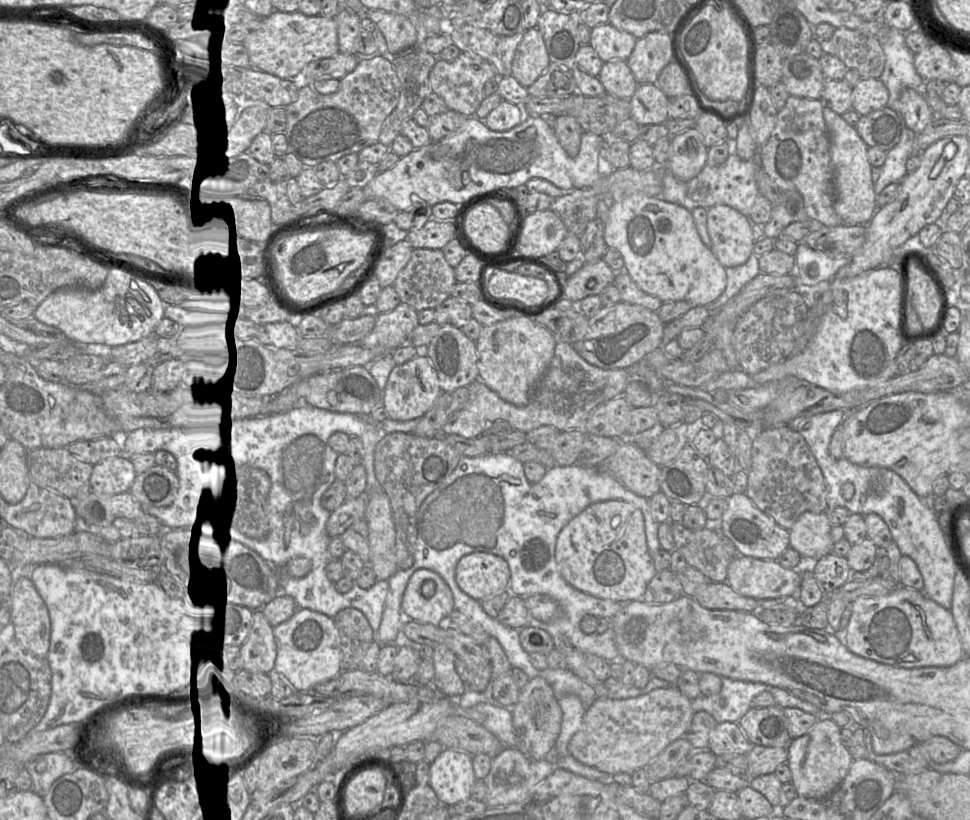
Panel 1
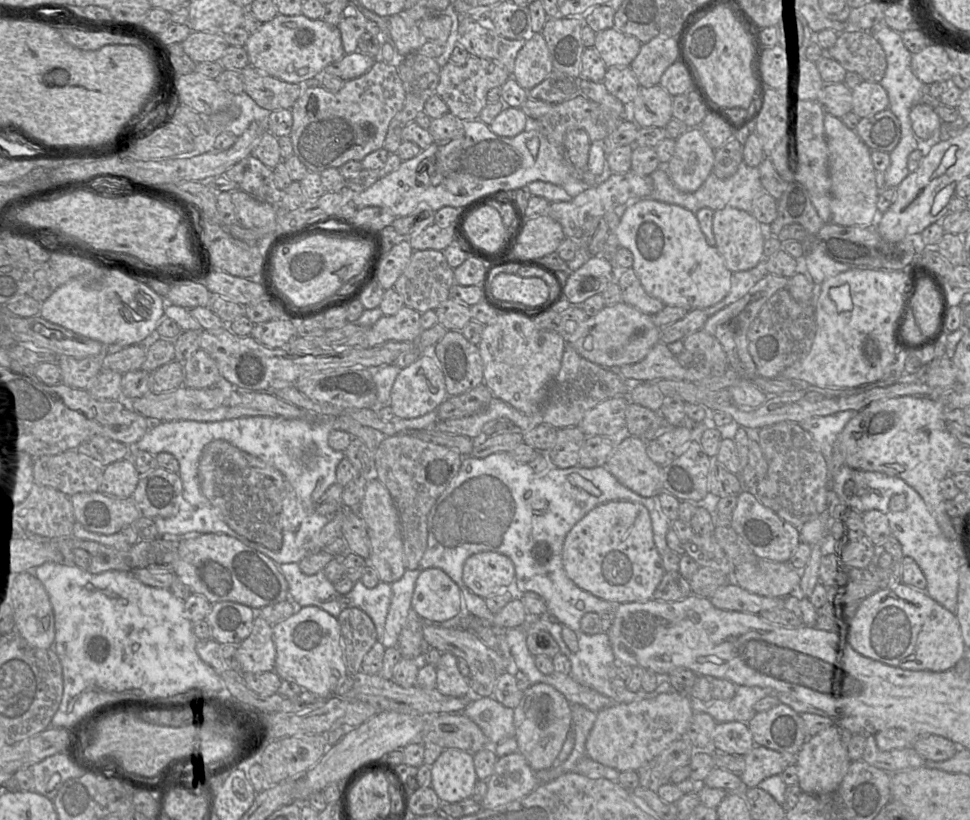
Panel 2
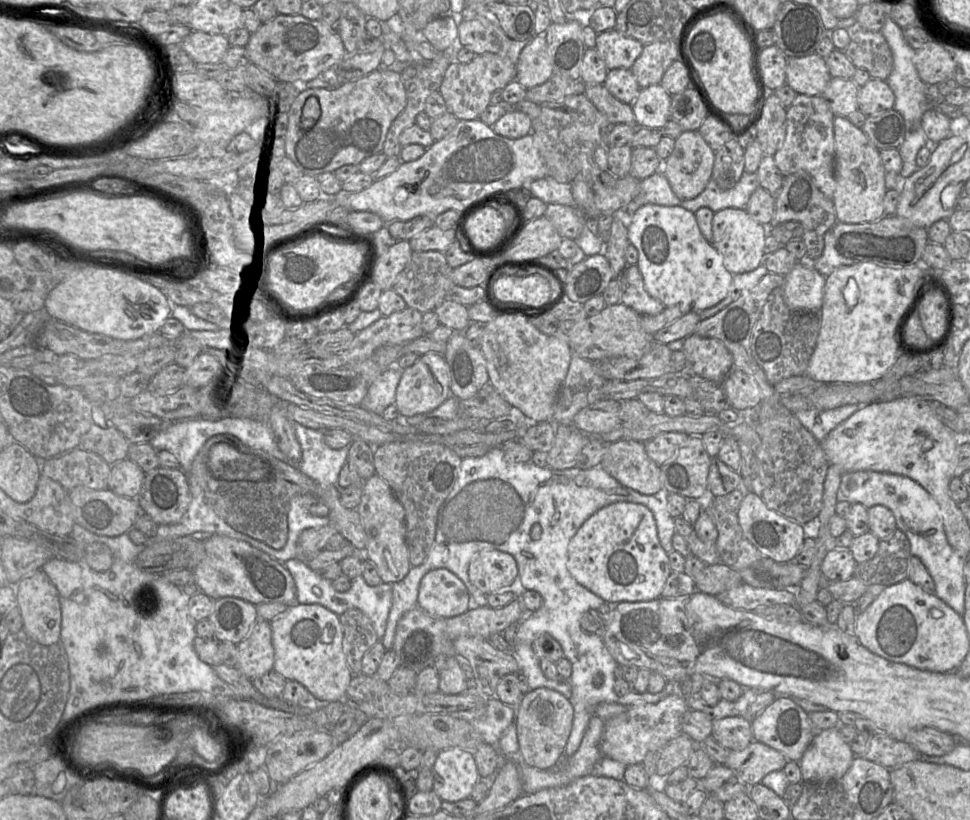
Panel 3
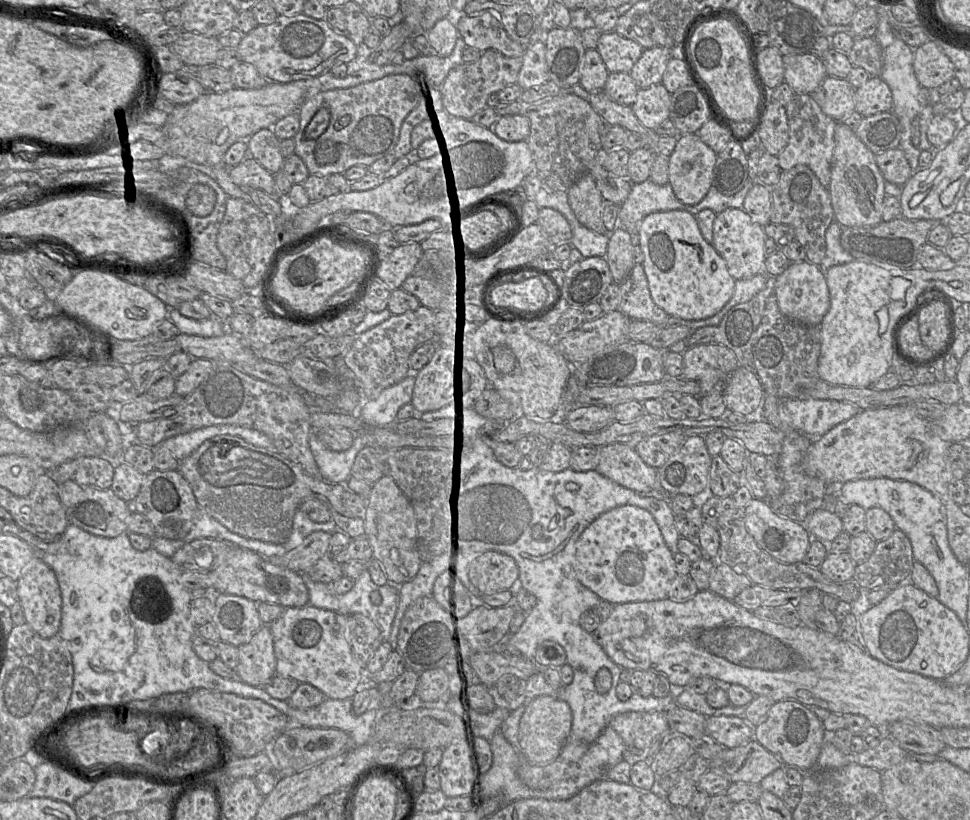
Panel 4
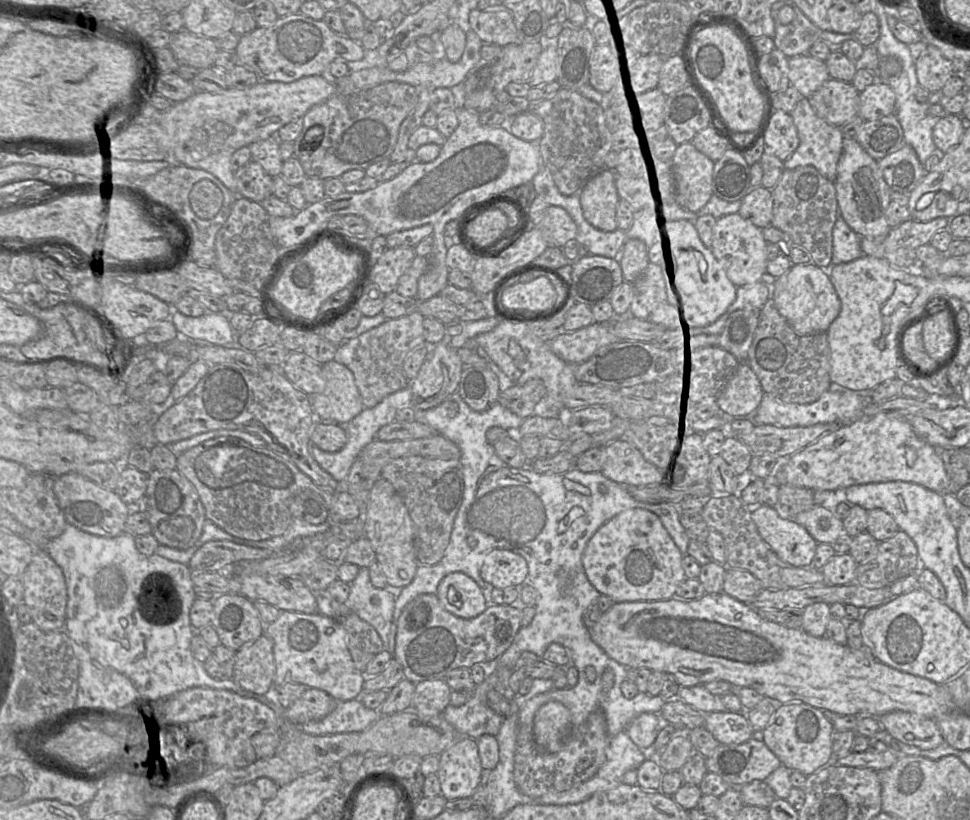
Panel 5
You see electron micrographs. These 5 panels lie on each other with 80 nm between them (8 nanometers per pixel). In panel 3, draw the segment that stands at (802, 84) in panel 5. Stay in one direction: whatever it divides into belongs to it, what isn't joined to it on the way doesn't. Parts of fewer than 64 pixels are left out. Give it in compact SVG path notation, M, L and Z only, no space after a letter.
M815 53L787 61L786 83L797 94L821 96L830 78L825 58Z

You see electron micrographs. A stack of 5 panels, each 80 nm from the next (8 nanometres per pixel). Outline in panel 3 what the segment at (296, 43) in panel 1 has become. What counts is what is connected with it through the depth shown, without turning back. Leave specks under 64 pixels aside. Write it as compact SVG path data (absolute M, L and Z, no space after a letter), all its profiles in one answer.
M277 14L250 34L244 48L249 63L275 80L295 85L306 85L316 78L321 78L326 70L339 66L347 57L338 31L330 29L322 20L310 20L302 14Z

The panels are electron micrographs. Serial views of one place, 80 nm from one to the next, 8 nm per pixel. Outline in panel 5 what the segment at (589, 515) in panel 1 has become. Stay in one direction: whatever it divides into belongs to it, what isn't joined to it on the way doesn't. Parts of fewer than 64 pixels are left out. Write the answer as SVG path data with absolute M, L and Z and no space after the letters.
M632 508L601 524L585 542L582 564L587 579L614 603L668 600L685 580L680 550L660 519L650 511Z

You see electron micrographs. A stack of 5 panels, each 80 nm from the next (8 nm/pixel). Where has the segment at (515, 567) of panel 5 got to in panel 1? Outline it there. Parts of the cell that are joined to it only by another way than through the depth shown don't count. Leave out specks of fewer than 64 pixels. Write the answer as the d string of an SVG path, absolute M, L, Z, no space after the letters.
M477 552L460 559L455 578L463 592L482 602L509 590L511 572L504 558Z

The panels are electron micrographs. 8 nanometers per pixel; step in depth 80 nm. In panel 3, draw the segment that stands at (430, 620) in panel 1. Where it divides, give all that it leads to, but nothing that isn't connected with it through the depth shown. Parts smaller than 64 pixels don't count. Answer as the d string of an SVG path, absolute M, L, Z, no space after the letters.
M445 568L431 570L422 578L417 606L440 618L459 616L476 608L462 580Z

